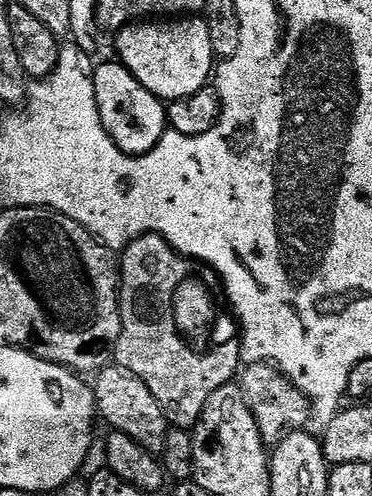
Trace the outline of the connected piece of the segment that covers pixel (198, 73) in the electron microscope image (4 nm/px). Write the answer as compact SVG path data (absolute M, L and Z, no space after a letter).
M169 17L164 21L134 21L116 32L116 58L147 89L162 101L191 97L210 82L215 71L211 33L201 17Z

